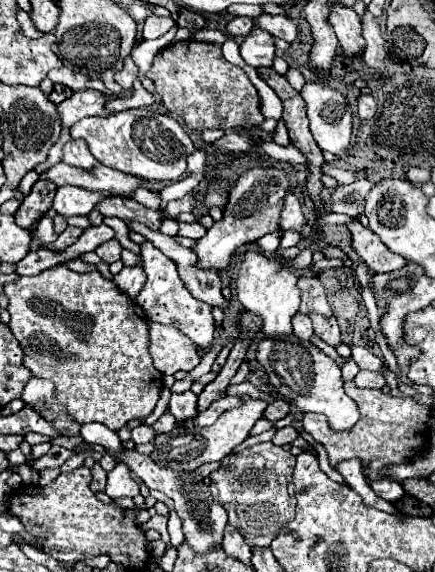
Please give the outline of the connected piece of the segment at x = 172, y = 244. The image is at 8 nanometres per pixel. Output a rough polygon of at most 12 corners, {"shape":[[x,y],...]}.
{"shape":[[127,223],[177,265],[195,299],[225,307],[217,271],[197,267],[197,255],[173,237]]}

